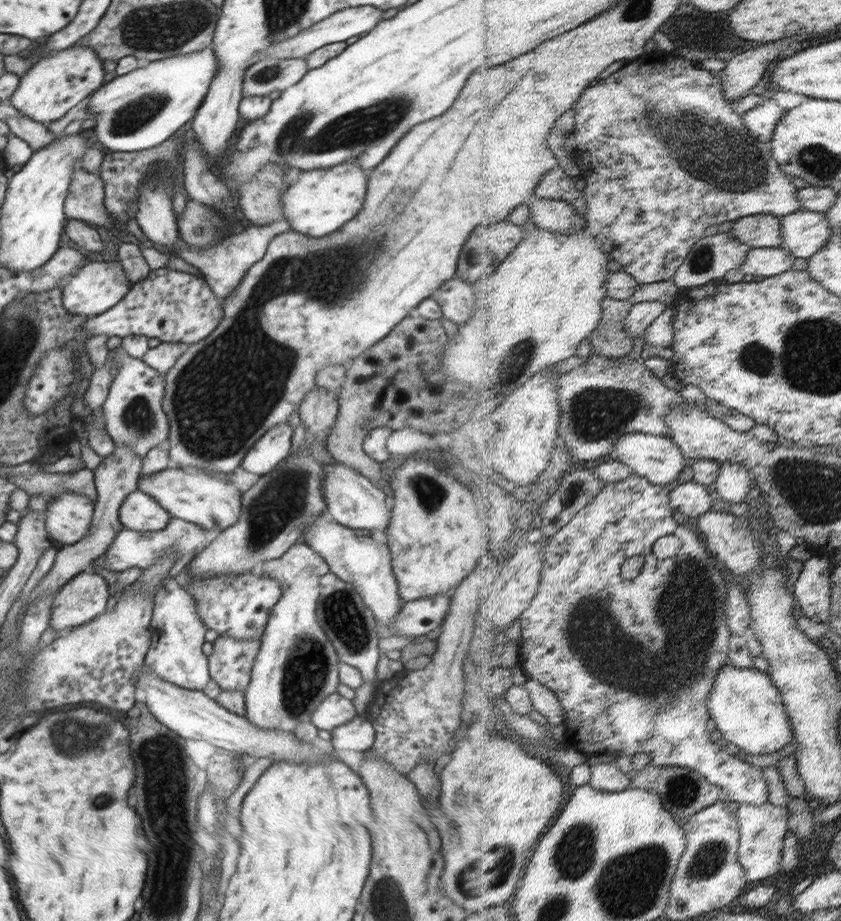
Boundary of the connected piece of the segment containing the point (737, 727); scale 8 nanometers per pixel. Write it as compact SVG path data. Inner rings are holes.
M734 664L726 666L710 694L709 707L717 728L726 740L740 747L743 754L770 754L786 748L796 739L784 695L769 671Z

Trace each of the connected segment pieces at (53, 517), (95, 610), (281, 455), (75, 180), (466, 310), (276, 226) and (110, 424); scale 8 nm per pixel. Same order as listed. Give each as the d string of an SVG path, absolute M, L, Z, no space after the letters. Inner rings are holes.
M64 492L46 503L46 532L64 544L84 538L94 516L95 503L82 494Z
M90 569L74 575L51 603L50 626L60 631L88 623L104 613L108 606L108 585L105 578Z
M288 421L278 423L263 434L254 444L240 464L242 469L255 475L270 474L291 454L292 426Z
M76 165L72 176L70 191L64 203L64 212L68 218L106 228L118 227L104 206L104 182L101 175Z
M458 277L444 282L432 296L440 305L444 320L448 325L465 324L476 306L472 283Z
M285 219L274 221L268 225L251 225L243 232L225 238L222 243L204 249L192 247L185 244L182 240L171 246L171 254L183 258L186 262L192 264L202 272L206 283L210 285L212 292L222 300L226 296L230 296L238 284L242 282L244 274L248 272L248 268L255 262L260 261L268 248L268 243L278 234L282 234L290 229L290 224Z
M121 346L110 350L108 360L115 358L118 373L110 385L107 400L103 403L102 413L106 419L106 430L113 443L132 448L136 456L145 457L154 446L167 443L169 424L166 412L163 411L165 396L165 375L147 366L141 359L131 358Z

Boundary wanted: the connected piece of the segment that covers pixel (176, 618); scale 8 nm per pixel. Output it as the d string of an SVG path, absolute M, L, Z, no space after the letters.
M168 577L154 595L151 618L153 637L145 656L144 667L148 668L150 674L156 674L180 688L203 691L211 679L208 658L202 651L208 628L194 609L194 598L181 587L175 577Z

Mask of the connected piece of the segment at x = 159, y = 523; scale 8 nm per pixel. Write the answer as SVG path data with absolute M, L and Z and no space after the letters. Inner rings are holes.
M136 489L120 505L119 521L132 531L161 531L171 519L156 499Z

